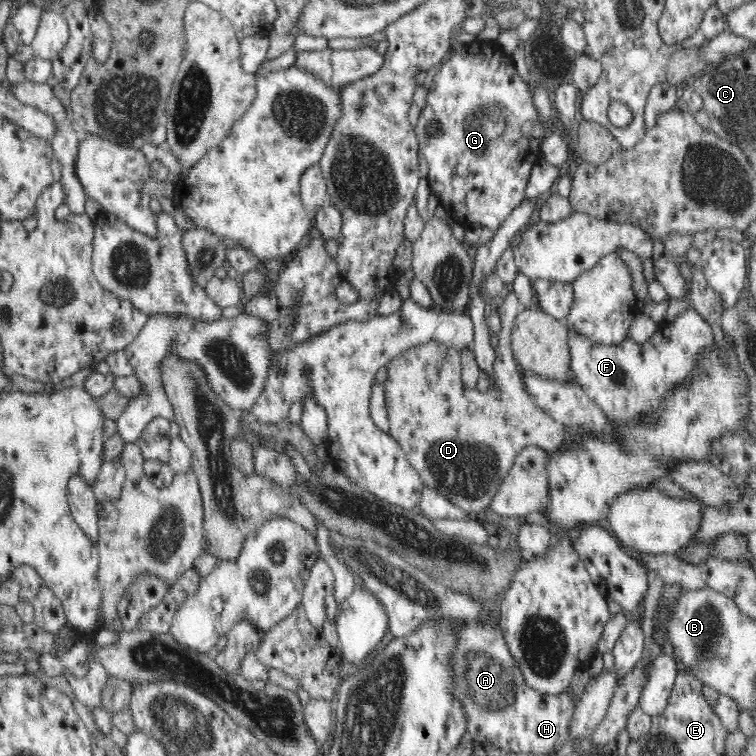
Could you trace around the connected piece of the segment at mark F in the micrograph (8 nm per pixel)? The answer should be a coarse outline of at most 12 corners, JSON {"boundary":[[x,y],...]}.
{"boundary":[[692,306],[642,344],[566,333],[610,421],[655,421],[714,345]]}

